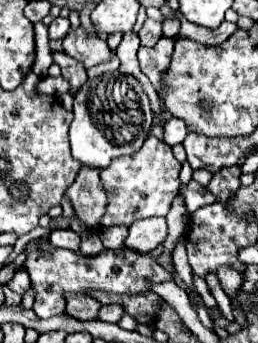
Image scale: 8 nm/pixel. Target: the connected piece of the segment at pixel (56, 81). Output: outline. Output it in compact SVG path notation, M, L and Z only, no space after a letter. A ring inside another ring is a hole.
M46 77L46 79L36 83L36 93L46 93L46 95L60 97L68 91L70 91L70 83L64 77Z

